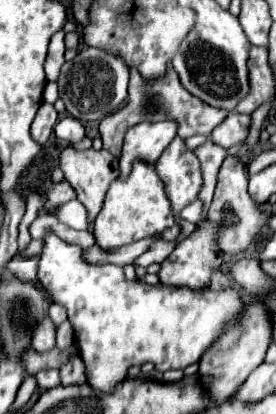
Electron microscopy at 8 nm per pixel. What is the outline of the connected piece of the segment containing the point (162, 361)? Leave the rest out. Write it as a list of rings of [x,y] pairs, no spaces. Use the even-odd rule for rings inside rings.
[[[56,235],[44,237],[44,249],[40,253],[38,277],[42,285],[52,295],[54,303],[62,303],[68,309],[68,319],[72,327],[76,327],[74,343],[78,345],[78,353],[84,361],[84,373],[88,385],[92,389],[100,389],[104,393],[112,393],[128,369],[134,365],[154,363],[158,371],[170,369],[186,369],[192,363],[198,363],[202,353],[218,339],[224,325],[232,321],[240,311],[244,311],[246,301],[234,289],[212,291],[212,289],[180,289],[172,285],[148,285],[142,281],[128,281],[124,277],[122,267],[118,265],[88,265],[80,257],[78,245],[68,245]]]

